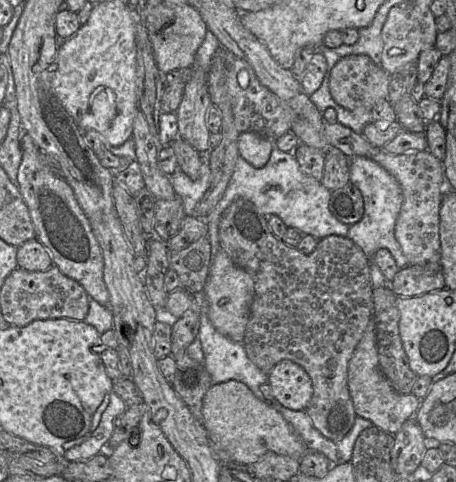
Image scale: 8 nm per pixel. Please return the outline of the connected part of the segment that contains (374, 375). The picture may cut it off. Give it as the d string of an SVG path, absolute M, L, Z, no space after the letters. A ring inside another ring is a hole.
M373 319L369 322L349 361L348 387L356 414L370 420L373 425L393 435L401 429L407 420L414 419L422 400L413 393L401 394L397 392L382 373Z

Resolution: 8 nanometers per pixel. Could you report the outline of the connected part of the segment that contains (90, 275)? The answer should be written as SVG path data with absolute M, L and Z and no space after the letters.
M27 133L21 136L21 148L17 187L29 209L36 238L50 252L53 265L77 281L91 299L108 307L110 295L103 278L102 250L71 186L62 175L51 169L38 145Z

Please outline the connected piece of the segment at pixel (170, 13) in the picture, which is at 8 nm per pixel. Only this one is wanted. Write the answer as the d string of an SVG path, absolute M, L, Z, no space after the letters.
M161 3L150 8L147 12L147 32L159 71L167 74L173 70L191 69L207 30L199 12L191 5L167 6Z

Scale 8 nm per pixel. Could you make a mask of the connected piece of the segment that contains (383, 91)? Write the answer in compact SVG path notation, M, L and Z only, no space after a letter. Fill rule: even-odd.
M349 55L340 59L330 74L329 89L333 99L348 110L371 108L381 99L387 99L390 76L366 55Z

